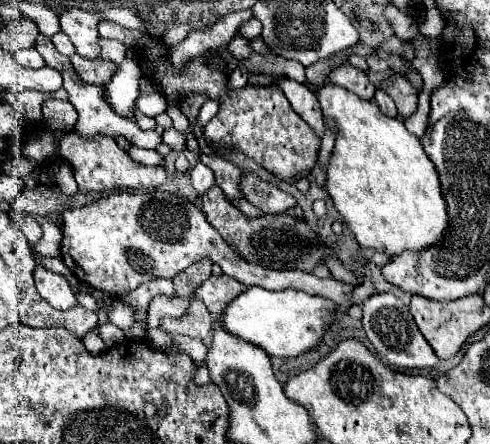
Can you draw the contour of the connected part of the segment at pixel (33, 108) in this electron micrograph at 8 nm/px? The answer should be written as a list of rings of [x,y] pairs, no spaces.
[[[23,90],[21,96],[19,96],[19,102],[17,102],[17,112],[21,112],[27,120],[35,122],[41,118],[41,110],[39,106],[43,106],[45,100],[49,98],[55,98],[55,92],[35,92],[35,90]]]

